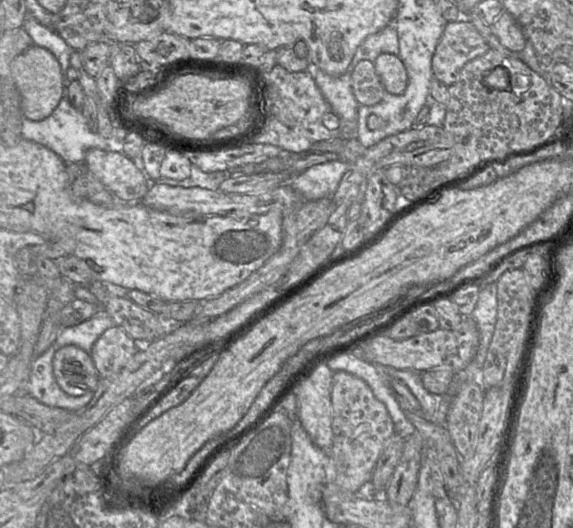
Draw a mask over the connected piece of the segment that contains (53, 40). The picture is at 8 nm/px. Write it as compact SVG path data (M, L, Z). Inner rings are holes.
M28 16L22 28L32 38L33 45L46 48L56 57L61 66L62 77L67 76L67 70L70 67L70 56L74 49L52 28L42 25L33 17Z

